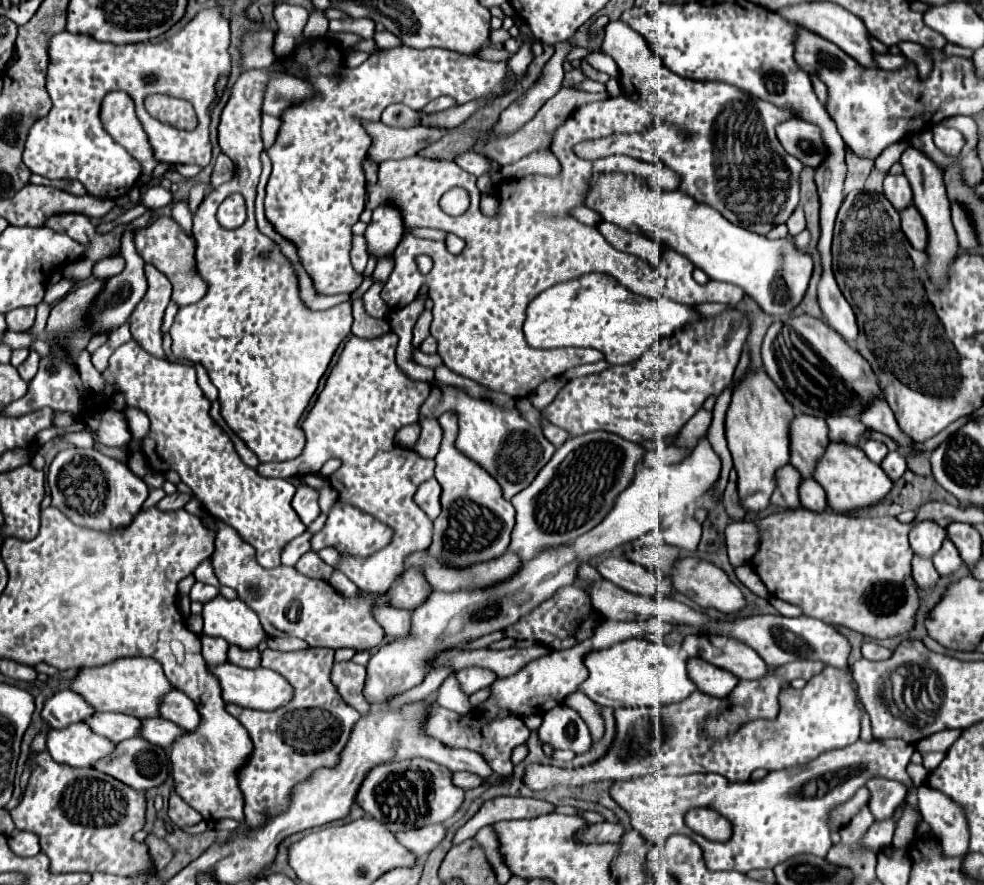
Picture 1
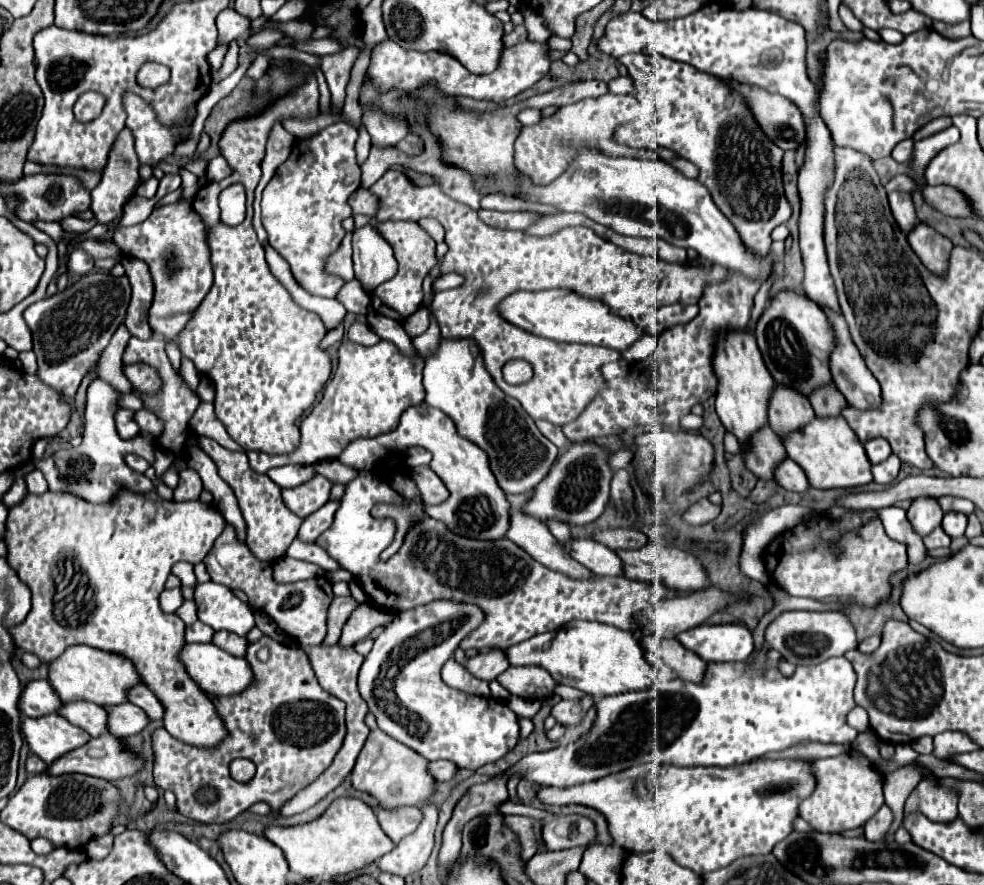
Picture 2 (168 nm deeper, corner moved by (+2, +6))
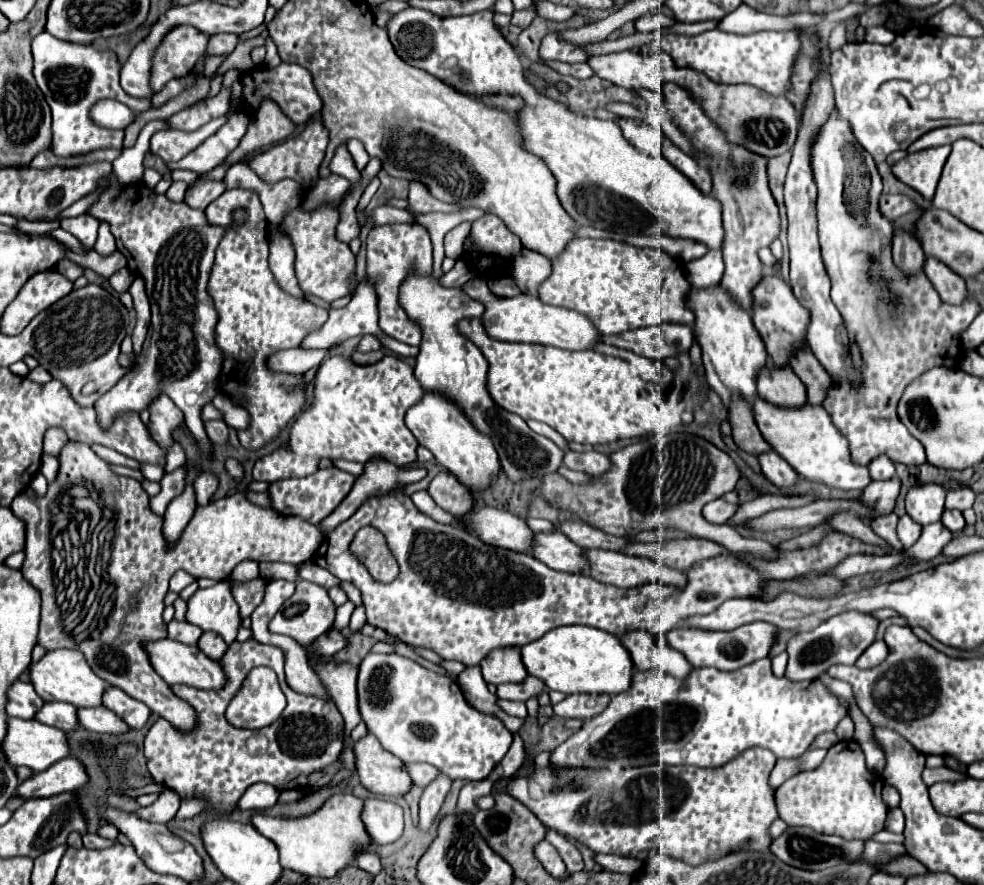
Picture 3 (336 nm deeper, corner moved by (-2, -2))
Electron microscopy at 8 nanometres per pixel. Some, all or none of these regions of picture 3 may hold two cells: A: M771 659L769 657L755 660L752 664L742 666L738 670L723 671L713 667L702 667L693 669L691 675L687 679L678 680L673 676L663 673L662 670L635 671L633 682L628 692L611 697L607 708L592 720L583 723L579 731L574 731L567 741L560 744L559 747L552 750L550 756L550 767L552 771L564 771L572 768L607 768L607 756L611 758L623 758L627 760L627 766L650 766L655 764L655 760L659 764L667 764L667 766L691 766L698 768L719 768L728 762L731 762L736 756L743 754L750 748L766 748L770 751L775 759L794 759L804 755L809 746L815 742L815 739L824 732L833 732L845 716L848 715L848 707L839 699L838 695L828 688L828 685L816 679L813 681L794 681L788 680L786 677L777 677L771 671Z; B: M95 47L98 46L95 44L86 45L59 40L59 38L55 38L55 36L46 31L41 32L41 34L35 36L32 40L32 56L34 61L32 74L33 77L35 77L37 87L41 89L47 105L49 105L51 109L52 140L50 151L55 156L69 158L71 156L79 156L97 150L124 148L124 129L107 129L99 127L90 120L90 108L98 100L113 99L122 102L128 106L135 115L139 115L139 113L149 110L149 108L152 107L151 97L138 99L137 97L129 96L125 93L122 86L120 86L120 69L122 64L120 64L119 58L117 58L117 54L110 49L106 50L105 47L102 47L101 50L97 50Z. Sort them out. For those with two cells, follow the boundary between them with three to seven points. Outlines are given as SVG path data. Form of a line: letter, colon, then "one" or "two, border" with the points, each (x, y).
A: one
B: one

